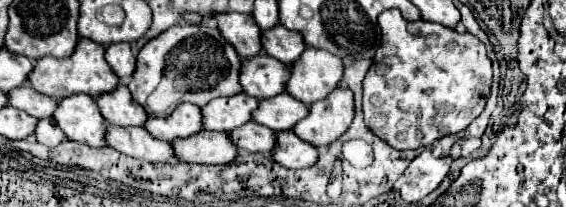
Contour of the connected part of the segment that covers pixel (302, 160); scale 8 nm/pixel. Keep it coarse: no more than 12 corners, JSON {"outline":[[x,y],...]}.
{"outline":[[278,133],[274,161],[288,169],[316,165],[318,149],[294,135]]}

